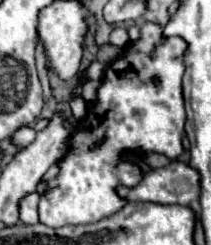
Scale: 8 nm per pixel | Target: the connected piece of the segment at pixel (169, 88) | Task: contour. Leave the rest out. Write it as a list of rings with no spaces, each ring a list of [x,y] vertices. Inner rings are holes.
[[[144,23],[140,27],[140,39],[128,45],[106,69],[98,89],[98,101],[88,109],[86,121],[82,121],[72,135],[70,151],[64,161],[60,161],[60,175],[48,183],[48,191],[40,197],[38,213],[44,225],[96,223],[118,211],[122,199],[114,195],[114,183],[118,183],[118,179],[134,183],[134,171],[138,171],[136,165],[122,161],[124,151],[138,155],[156,151],[170,159],[182,153],[186,119],[182,107],[182,39],[170,39],[170,43],[162,43],[162,47],[158,47],[158,39],[162,39],[162,27]],[[150,47],[154,47],[154,55],[150,55]],[[154,77],[160,77],[160,85],[154,83]]]

